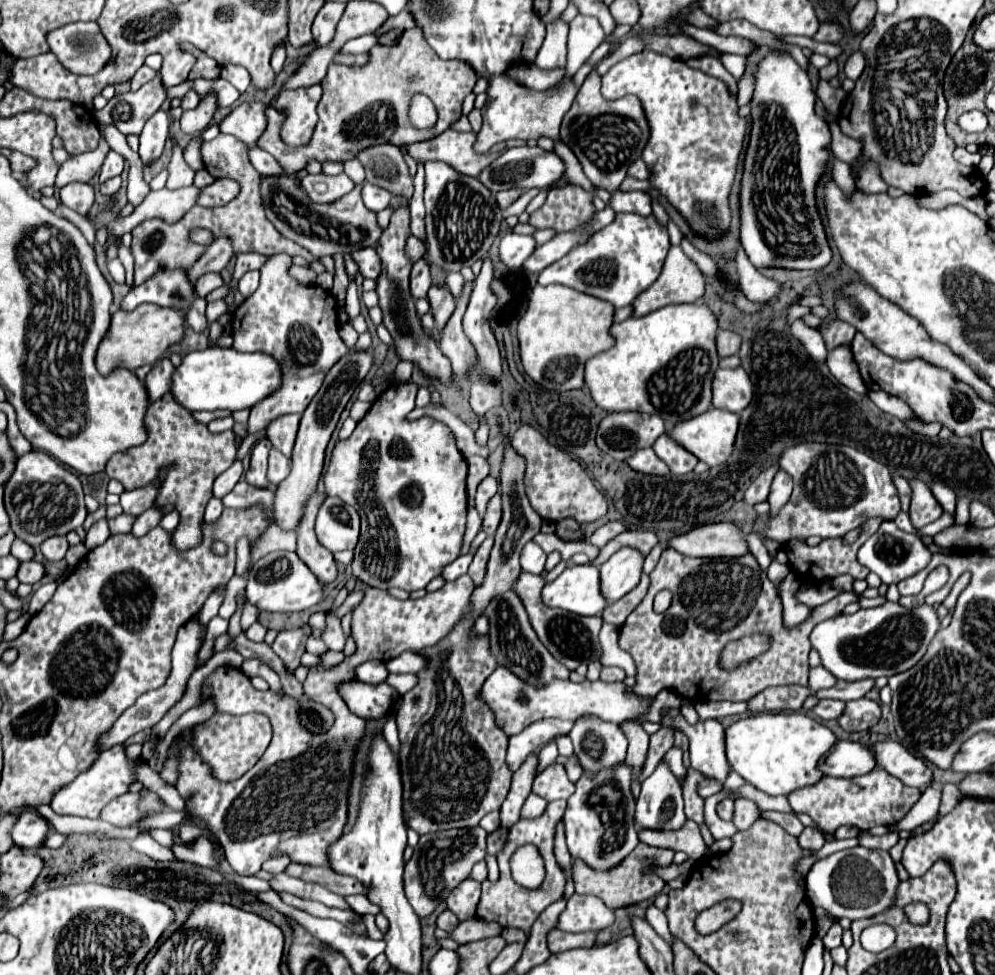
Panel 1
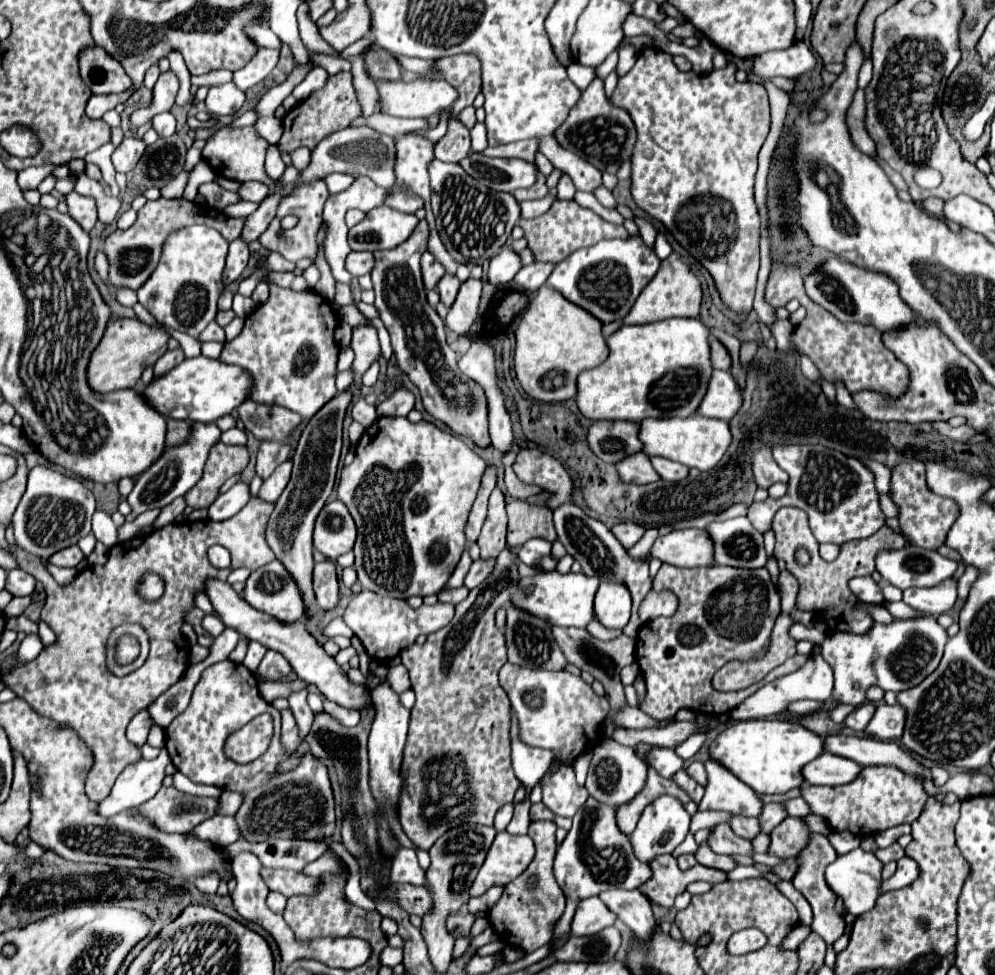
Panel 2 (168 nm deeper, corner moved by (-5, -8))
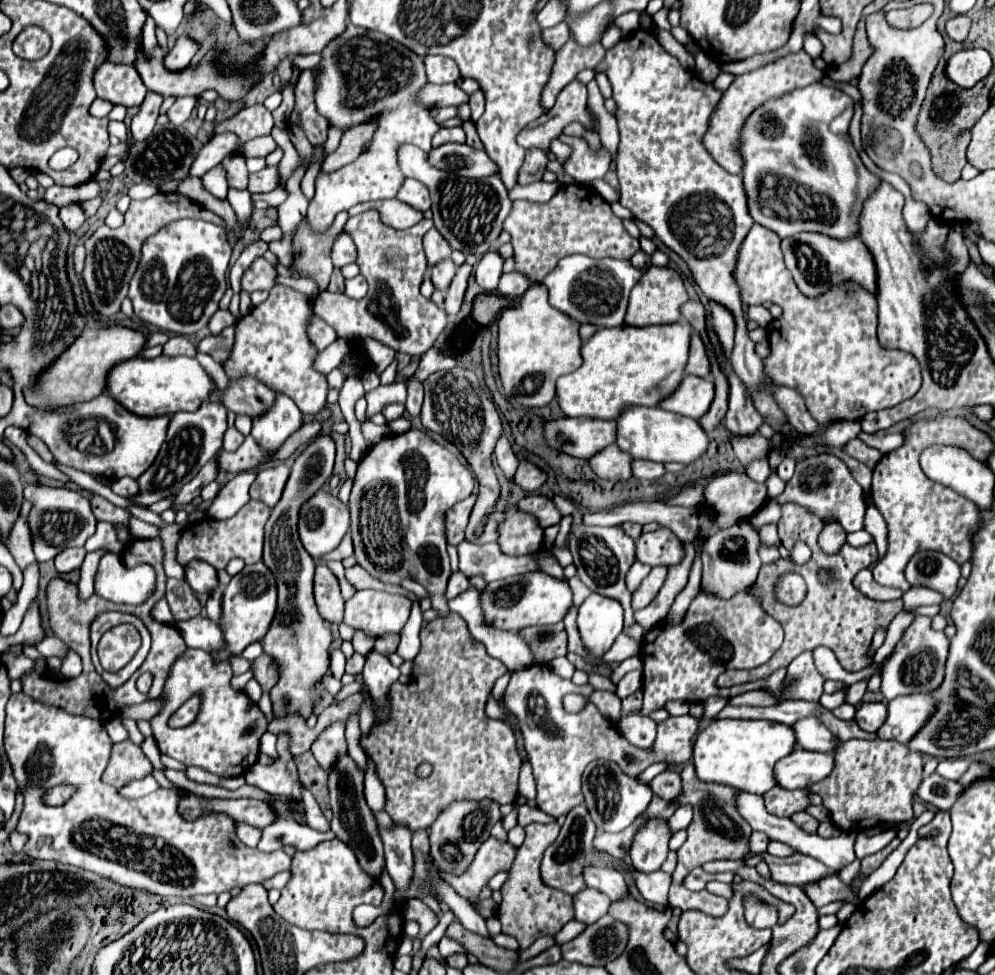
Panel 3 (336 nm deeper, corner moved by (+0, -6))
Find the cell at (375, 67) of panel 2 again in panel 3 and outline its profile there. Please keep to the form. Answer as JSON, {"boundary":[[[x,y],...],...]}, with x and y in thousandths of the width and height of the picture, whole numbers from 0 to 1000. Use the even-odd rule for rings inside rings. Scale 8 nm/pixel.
{"boundary":[[[350,24],[348,32],[340,40],[332,42],[324,50],[324,61],[318,67],[320,75],[316,79],[316,102],[318,112],[332,128],[350,134],[354,128],[378,124],[378,134],[372,151],[362,157],[362,161],[334,177],[320,177],[318,182],[318,202],[310,212],[312,233],[326,237],[340,216],[348,216],[364,206],[378,206],[398,202],[406,179],[402,177],[398,155],[404,147],[414,147],[432,155],[434,141],[442,132],[432,118],[432,110],[420,106],[420,93],[430,85],[426,58],[416,56],[404,44],[388,40],[378,32],[368,32]]]}

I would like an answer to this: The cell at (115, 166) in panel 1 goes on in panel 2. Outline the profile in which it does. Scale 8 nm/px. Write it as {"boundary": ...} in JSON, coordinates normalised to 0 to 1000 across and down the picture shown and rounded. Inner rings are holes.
{"boundary":[[[124,143],[124,147],[114,155],[112,163],[118,177],[132,177],[140,163],[144,161],[146,147],[142,143]]]}

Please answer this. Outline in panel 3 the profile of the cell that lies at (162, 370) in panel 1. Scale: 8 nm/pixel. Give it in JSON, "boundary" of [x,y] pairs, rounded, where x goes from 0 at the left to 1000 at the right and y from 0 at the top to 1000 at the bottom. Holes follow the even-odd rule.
{"boundary":[[[173,346],[165,354],[165,364],[171,364],[171,366],[175,366],[175,364],[197,366],[197,362],[199,362],[199,356],[191,348],[187,348],[187,346]]]}

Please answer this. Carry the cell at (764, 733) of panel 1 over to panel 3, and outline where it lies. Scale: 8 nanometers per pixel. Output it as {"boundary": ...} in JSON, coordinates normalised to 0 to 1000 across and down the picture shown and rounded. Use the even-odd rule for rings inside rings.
{"boundary":[[[718,737],[699,754],[697,789],[702,799],[710,803],[732,805],[744,811],[768,815],[780,805],[776,795],[778,783],[798,768],[798,750],[780,739],[746,739],[746,737]]]}

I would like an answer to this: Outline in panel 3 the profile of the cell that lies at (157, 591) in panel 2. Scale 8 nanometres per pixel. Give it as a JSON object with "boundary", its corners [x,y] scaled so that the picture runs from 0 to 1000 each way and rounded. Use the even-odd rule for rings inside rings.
{"boundary":[[[107,567],[94,592],[96,608],[115,618],[145,618],[155,606],[155,586],[149,579],[129,584],[121,569]]]}

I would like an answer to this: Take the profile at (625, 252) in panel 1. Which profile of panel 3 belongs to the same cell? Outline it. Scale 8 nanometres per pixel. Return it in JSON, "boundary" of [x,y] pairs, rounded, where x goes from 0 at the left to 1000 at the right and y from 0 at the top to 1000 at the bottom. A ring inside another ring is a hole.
{"boundary":[[[571,262],[561,268],[559,276],[553,278],[545,290],[553,301],[551,311],[581,331],[595,331],[597,335],[621,335],[627,333],[631,303],[643,284],[645,280],[637,276],[633,268],[595,268],[589,262]]]}

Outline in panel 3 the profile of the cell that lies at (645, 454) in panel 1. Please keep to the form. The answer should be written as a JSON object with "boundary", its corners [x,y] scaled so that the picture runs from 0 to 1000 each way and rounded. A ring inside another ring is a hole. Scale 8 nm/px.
{"boundary":[[[619,456],[607,458],[607,463],[603,463],[601,467],[597,467],[595,471],[591,471],[595,483],[603,489],[603,491],[611,491],[611,493],[631,493],[635,489],[635,469],[627,467],[625,463],[621,463]]]}

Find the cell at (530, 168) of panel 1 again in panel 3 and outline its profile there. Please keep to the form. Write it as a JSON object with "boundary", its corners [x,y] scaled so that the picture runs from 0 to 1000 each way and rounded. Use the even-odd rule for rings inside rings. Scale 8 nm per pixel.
{"boundary":[[[446,147],[444,151],[434,151],[430,157],[432,169],[442,175],[454,175],[464,182],[490,182],[501,175],[501,171],[490,163],[488,155],[476,153],[468,147]]]}

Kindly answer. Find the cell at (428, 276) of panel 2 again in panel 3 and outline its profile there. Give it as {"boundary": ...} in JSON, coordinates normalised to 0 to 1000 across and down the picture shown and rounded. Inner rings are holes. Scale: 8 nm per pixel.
{"boundary":[[[434,233],[428,241],[426,241],[426,257],[428,257],[428,266],[430,272],[436,272],[448,264],[452,264],[454,253],[452,249],[448,249],[448,245],[444,245],[442,237],[438,233]]]}

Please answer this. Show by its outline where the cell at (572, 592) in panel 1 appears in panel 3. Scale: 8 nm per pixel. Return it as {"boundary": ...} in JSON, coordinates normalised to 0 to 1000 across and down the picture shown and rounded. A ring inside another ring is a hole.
{"boundary":[[[529,588],[529,590],[517,590],[503,596],[490,598],[482,606],[482,621],[486,627],[486,639],[503,645],[503,647],[515,647],[521,649],[525,643],[535,641],[555,641],[567,635],[571,625],[575,623],[575,606],[569,596],[561,596],[553,592],[551,588]]]}

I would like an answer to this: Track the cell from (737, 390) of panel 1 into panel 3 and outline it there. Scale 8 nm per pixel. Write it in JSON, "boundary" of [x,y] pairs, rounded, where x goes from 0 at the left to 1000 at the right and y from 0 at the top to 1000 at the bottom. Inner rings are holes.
{"boundary":[[[689,385],[681,395],[681,401],[673,405],[673,409],[665,409],[661,413],[669,422],[677,422],[695,430],[704,430],[718,409],[718,393],[712,389],[702,389],[697,385]]]}

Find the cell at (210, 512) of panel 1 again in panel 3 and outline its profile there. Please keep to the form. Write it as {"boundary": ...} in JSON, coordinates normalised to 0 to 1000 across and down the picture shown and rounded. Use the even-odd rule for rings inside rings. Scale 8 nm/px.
{"boundary":[[[245,483],[235,487],[217,508],[215,516],[209,522],[209,528],[213,532],[229,532],[233,530],[239,522],[245,520],[247,514],[251,514],[249,502],[253,497],[253,493],[257,491],[257,483]]]}

